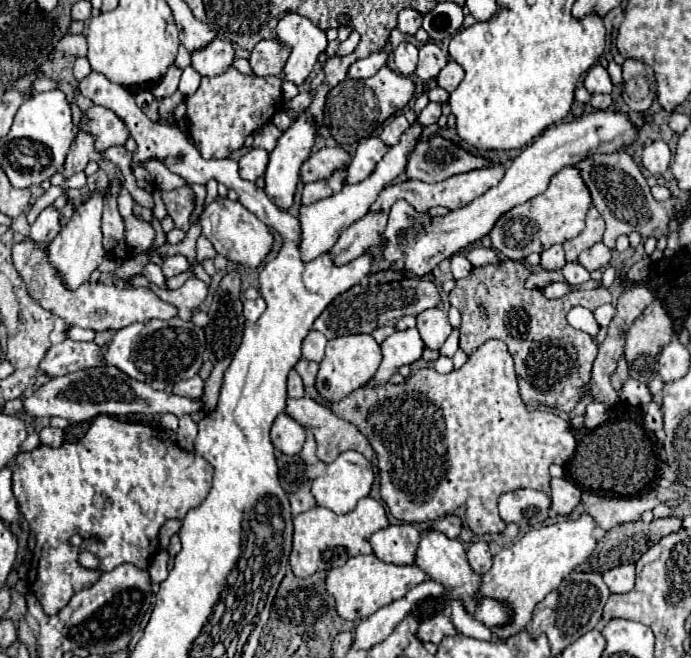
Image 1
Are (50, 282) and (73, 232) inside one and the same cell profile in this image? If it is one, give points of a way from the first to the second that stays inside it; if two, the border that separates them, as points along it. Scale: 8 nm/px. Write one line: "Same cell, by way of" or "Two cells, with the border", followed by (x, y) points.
Two cells, with the border (47, 250), (49, 264), (51, 264), (52, 269), (56, 270), (56, 273), (60, 274), (60, 277), (63, 277), (64, 289), (74, 292), (78, 288)

